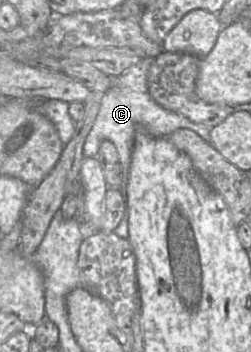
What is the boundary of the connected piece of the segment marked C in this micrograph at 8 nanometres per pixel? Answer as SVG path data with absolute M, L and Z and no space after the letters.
M141 58L135 65L117 77L111 88L104 93L96 120L84 142L85 158L96 157L100 144L104 140L111 141L118 152L122 169L120 191L127 202L127 184L131 163L134 137L136 132L144 131L154 137L167 137L177 129L190 129L210 143L210 130L203 124L197 124L176 112L164 109L156 103L148 90L148 70L153 59Z

